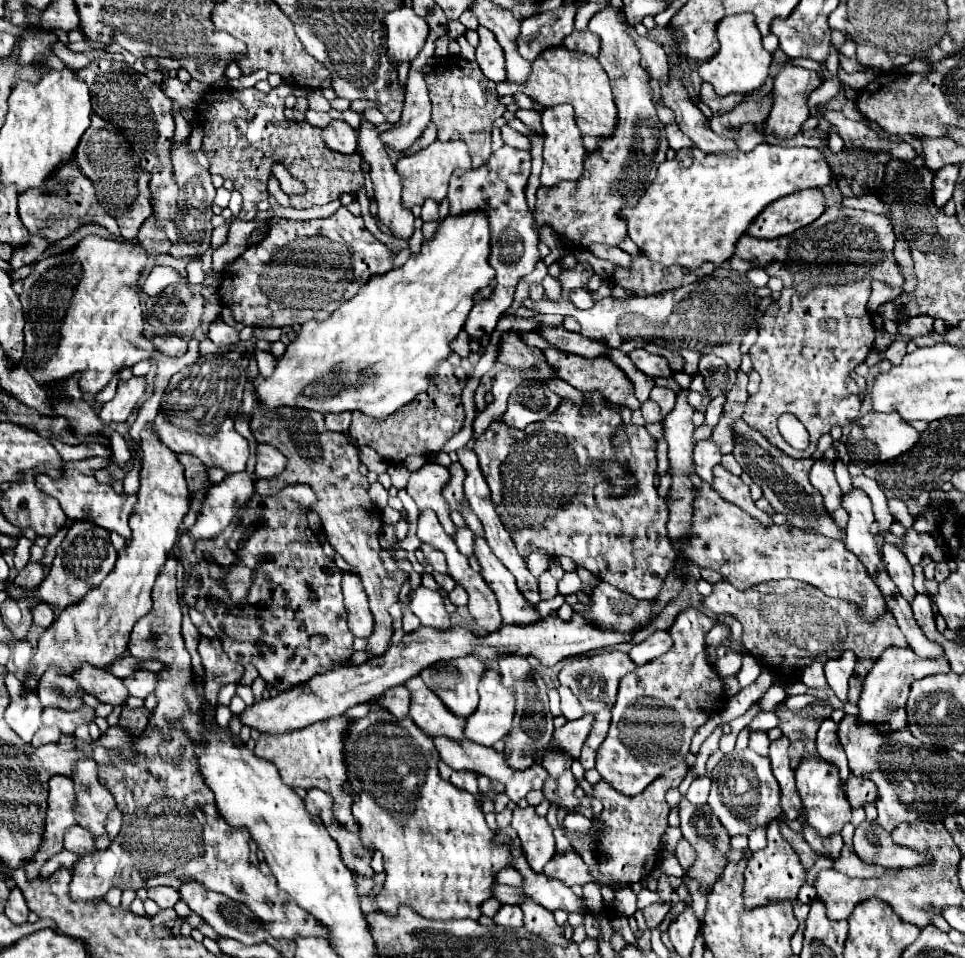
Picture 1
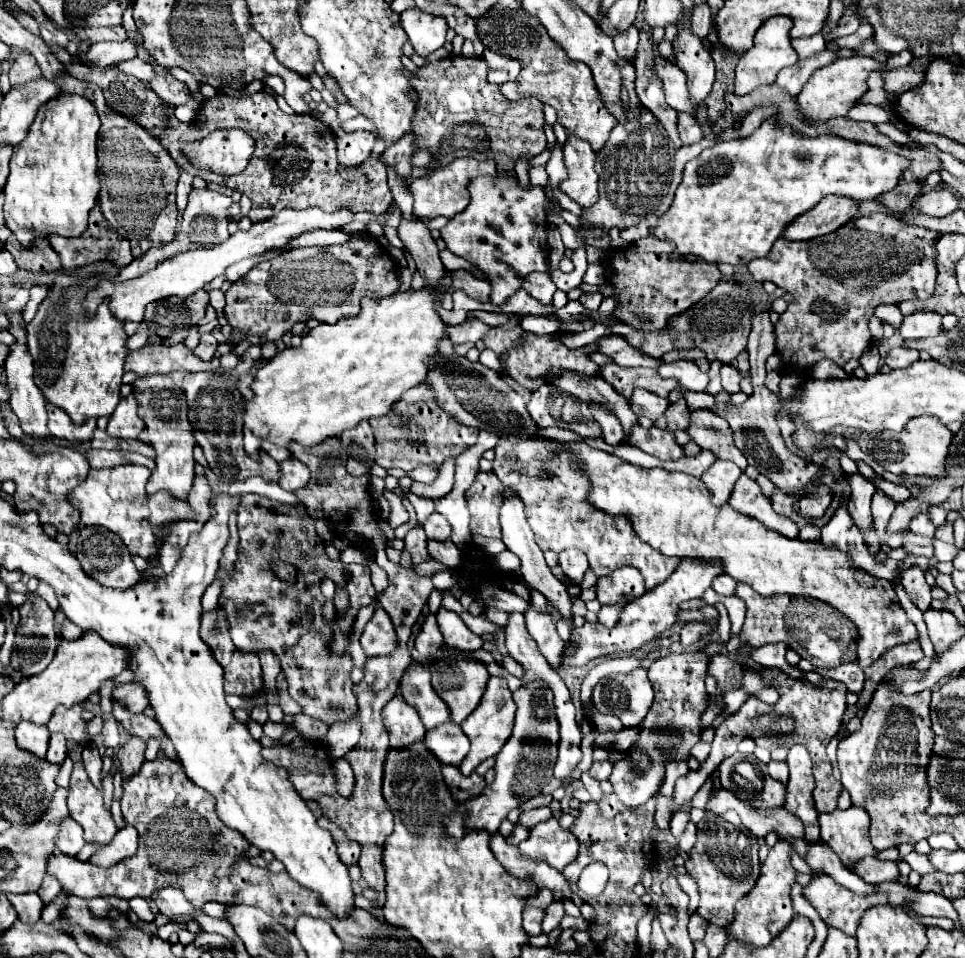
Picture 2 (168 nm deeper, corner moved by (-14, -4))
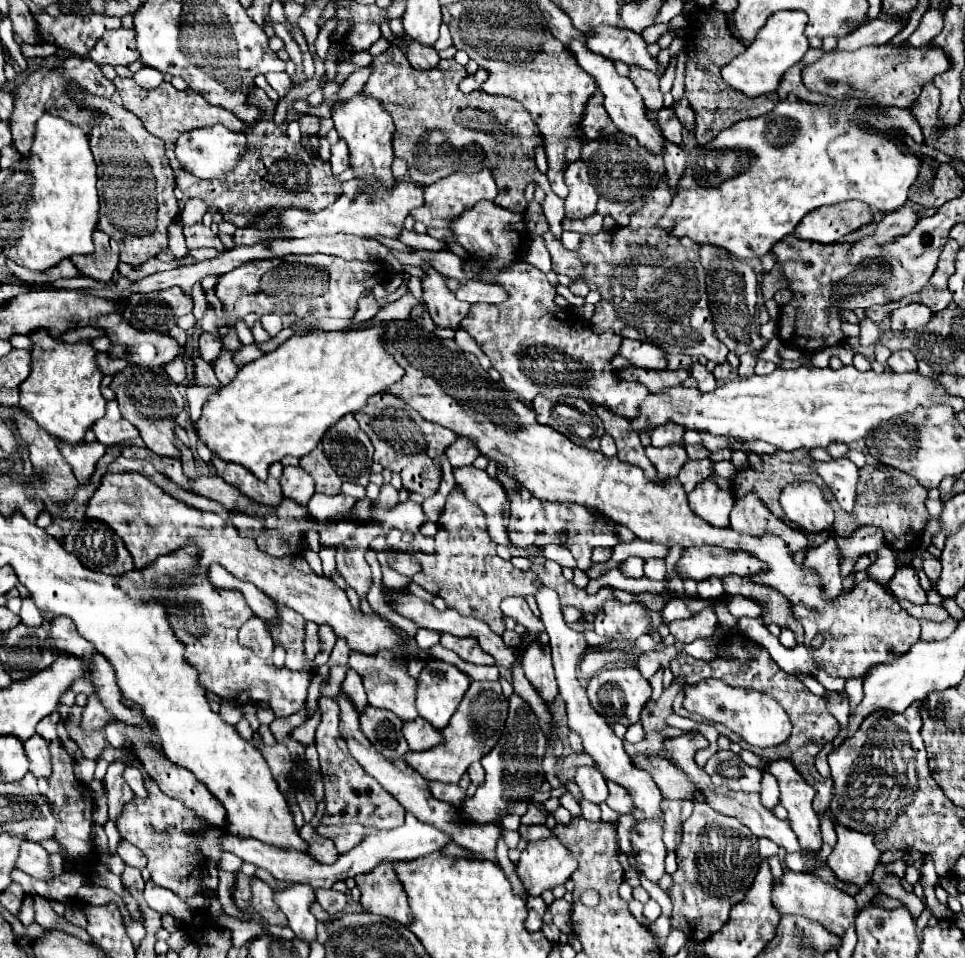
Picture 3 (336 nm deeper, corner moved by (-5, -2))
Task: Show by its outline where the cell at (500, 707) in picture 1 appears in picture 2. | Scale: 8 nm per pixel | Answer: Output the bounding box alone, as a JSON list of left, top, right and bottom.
[459,677,515,775]

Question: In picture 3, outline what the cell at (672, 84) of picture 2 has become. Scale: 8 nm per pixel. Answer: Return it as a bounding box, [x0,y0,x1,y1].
[588,25,662,77]

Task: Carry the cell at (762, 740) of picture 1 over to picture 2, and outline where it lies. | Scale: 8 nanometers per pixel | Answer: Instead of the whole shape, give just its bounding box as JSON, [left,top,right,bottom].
[769,761,789,785]

